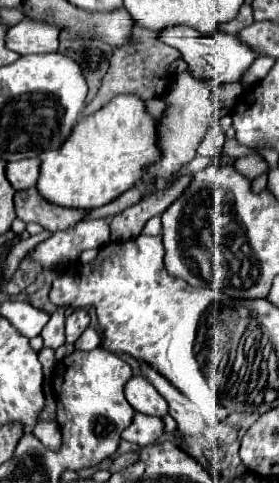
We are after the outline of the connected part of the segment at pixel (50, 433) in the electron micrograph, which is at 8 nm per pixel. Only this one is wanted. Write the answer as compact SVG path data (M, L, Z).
M37 417L37 423L33 427L33 435L37 439L41 439L49 449L59 449L59 445L61 445L61 431L59 431L57 419L43 421Z

